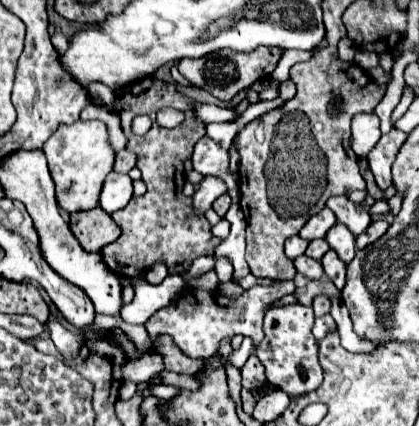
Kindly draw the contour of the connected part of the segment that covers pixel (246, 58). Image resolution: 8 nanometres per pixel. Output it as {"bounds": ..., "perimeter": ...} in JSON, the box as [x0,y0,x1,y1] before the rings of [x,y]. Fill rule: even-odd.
{"bounds":[178,46,282,102],"perimeter":[[[260,46],[248,54],[240,54],[234,50],[218,50],[218,52],[202,56],[200,60],[184,58],[184,60],[180,60],[178,70],[192,86],[198,86],[198,88],[210,92],[214,98],[228,102],[234,94],[238,94],[240,90],[250,86],[254,80],[270,76],[280,60],[280,54],[282,54],[280,48],[264,48],[264,46]]]}

